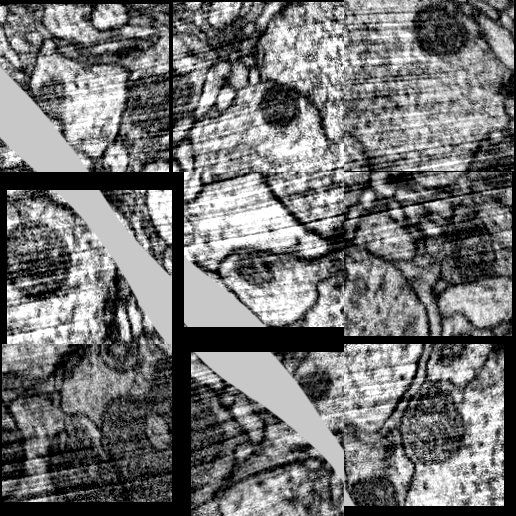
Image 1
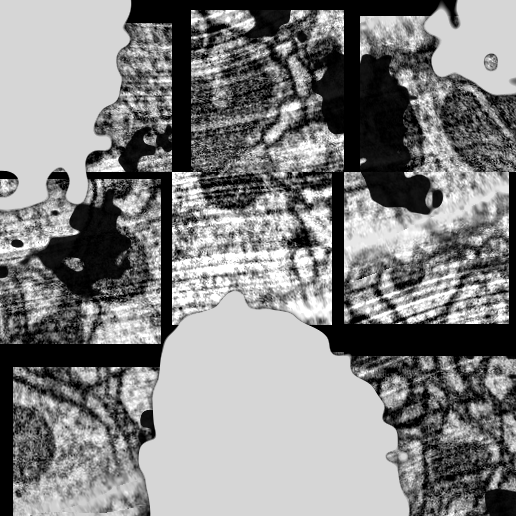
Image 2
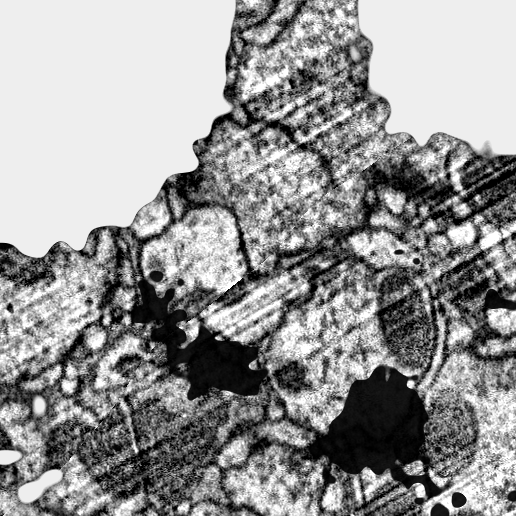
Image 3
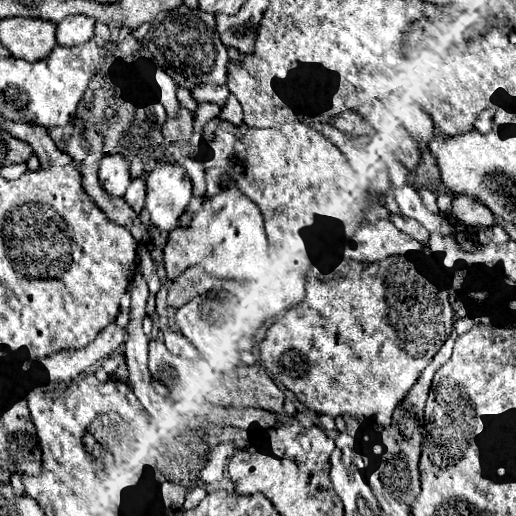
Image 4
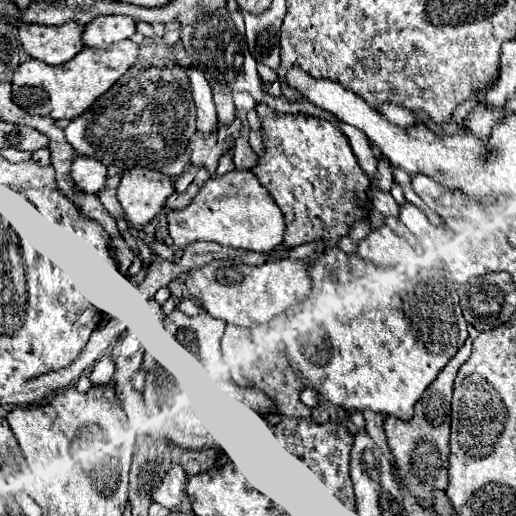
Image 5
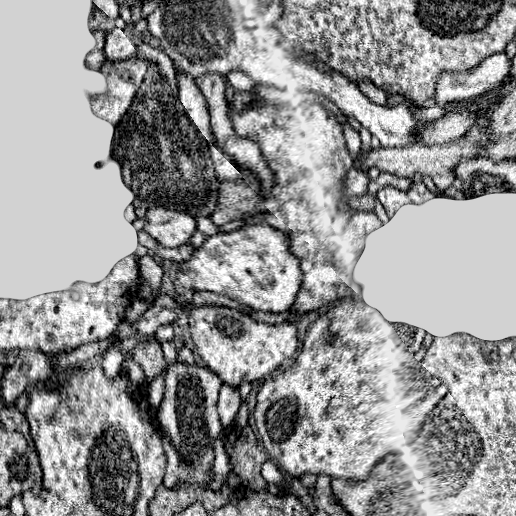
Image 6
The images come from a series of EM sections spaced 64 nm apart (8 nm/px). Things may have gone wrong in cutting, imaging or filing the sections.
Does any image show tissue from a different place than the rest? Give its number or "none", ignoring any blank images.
none

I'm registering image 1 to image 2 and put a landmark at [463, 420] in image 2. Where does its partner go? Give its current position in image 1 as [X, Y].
[181, 52]

